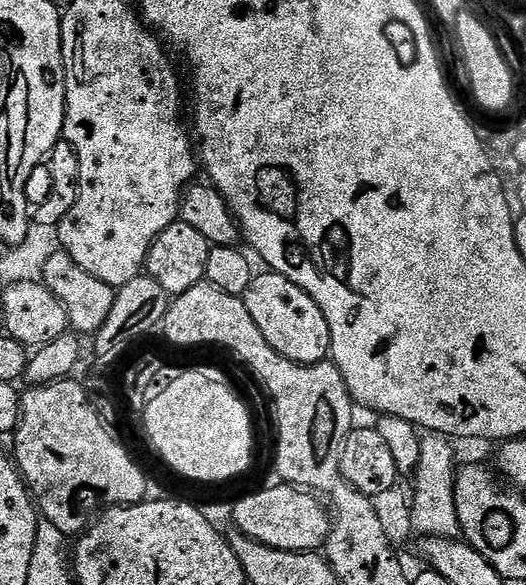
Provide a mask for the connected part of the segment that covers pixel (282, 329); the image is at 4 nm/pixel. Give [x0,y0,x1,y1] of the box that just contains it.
[244,272,330,366]

